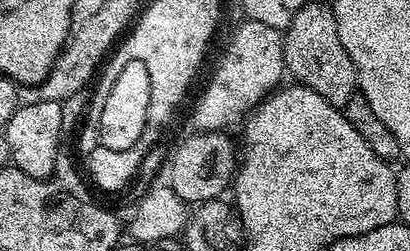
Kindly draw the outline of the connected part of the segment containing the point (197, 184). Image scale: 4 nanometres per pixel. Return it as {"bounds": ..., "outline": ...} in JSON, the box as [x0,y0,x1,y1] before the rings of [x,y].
{"bounds":[167,131,239,205],"outline":[[[216,131],[193,133],[177,147],[169,163],[167,185],[188,205],[220,199],[230,190],[239,166],[239,147],[228,139],[227,134]]]}

